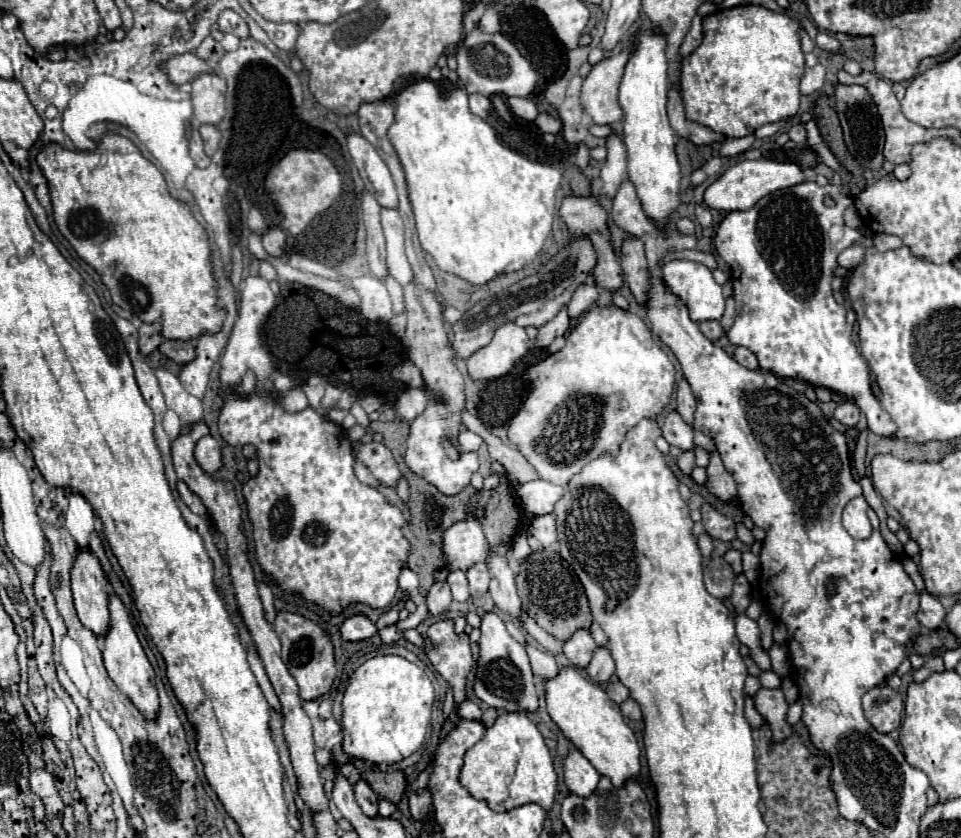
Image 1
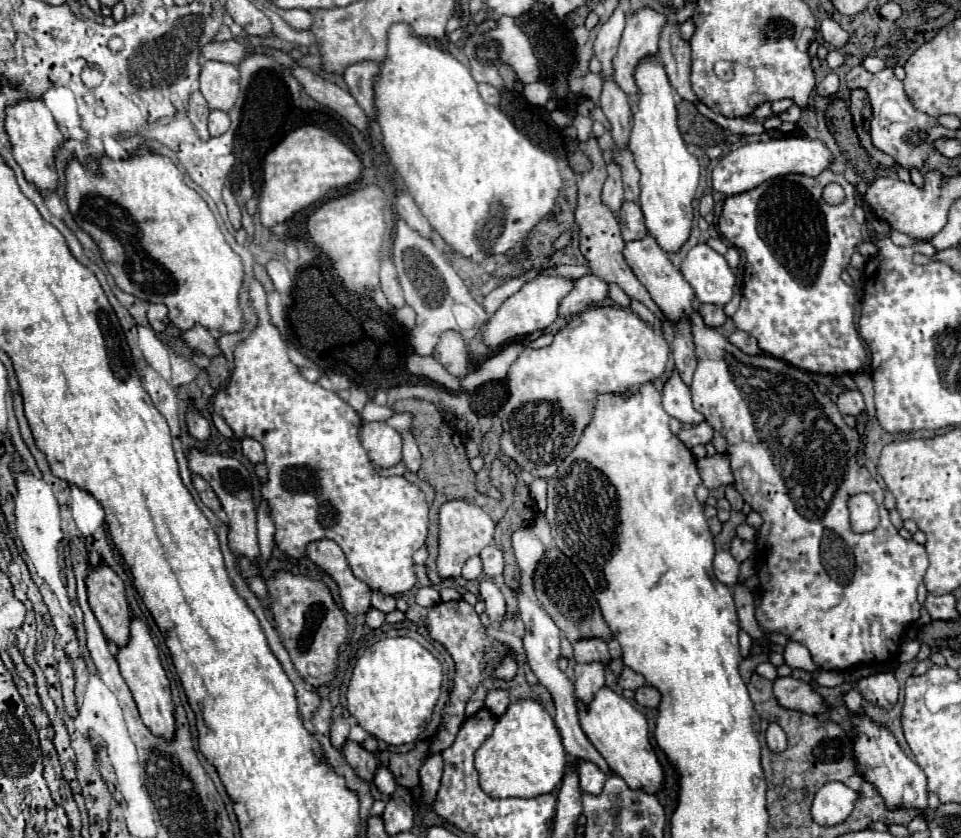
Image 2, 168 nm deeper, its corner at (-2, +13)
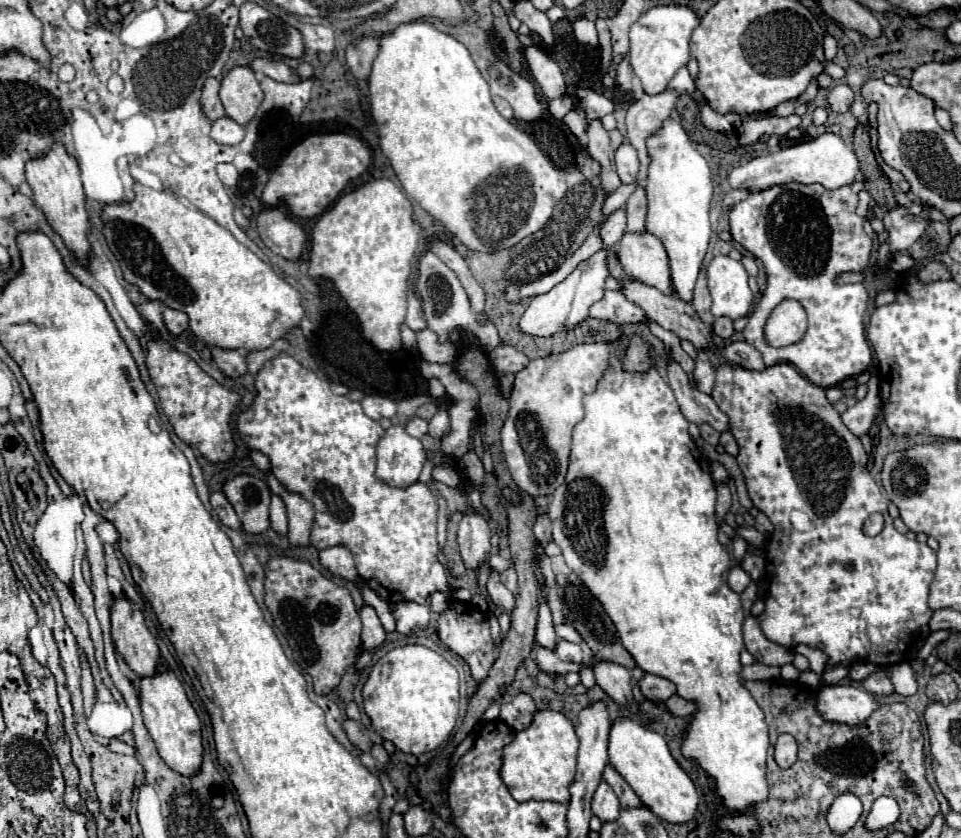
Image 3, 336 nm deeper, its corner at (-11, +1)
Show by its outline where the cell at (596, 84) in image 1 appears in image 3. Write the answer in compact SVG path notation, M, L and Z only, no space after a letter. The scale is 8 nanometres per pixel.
M659 5L651 7L647 13L643 13L629 31L631 39L631 51L629 59L633 65L635 75L641 79L645 93L655 95L661 93L667 83L673 79L673 75L687 65L691 59L689 55L689 39L691 33L699 27L699 15L685 5Z

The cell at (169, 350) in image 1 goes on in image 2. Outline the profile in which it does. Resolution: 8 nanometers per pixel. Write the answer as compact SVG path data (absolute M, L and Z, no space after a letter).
M196 325L196 327L188 329L188 331L184 331L184 333L182 333L182 339L184 339L184 343L186 343L190 349L198 349L198 351L202 351L202 353L208 355L208 357L220 355L220 349L218 349L218 345L216 345L214 335L210 335L210 331L206 331L206 329L200 327L200 325Z

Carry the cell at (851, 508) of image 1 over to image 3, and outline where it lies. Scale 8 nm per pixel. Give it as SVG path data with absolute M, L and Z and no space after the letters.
M879 513L871 515L871 517L865 521L865 533L867 533L867 535L877 535L881 529L883 529L883 517L881 517Z

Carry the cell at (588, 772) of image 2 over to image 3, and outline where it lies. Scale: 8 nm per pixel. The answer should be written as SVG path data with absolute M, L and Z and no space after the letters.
M601 781L595 795L593 795L593 813L603 821L613 821L617 819L621 807L619 807L619 799L615 795L615 791L605 783Z

